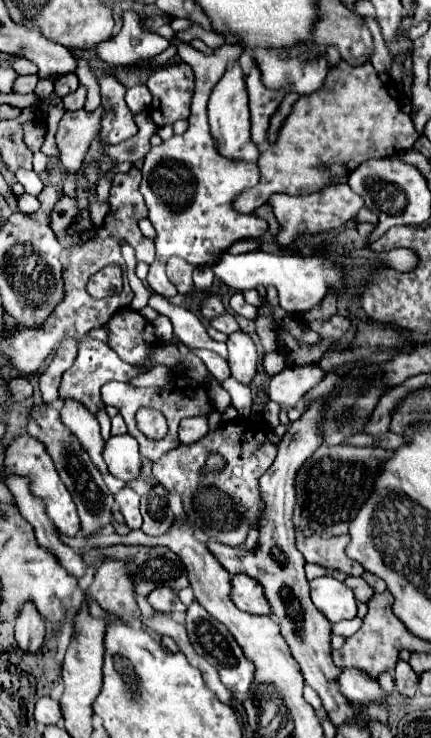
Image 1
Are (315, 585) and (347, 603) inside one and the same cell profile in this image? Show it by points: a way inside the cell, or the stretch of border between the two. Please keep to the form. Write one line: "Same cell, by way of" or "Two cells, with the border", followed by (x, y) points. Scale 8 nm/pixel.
Same cell, by way of (316, 584)

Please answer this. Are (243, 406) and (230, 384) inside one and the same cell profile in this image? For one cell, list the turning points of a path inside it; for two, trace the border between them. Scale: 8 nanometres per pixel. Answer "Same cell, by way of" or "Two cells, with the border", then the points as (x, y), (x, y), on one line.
Same cell, by way of (241, 395)

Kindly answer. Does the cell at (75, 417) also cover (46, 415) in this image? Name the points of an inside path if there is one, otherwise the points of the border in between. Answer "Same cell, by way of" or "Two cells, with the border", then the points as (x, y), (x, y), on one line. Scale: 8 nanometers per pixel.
Two cells, with the border (59, 408), (63, 423), (69, 426), (70, 430), (75, 433), (81, 445), (88, 451), (92, 462), (104, 476)

